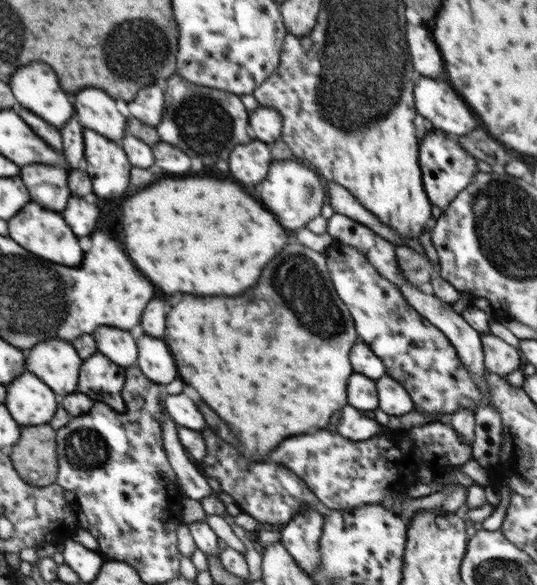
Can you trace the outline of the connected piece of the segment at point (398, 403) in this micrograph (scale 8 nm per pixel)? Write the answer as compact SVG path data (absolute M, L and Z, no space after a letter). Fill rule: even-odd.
M385 374L375 380L378 407L388 415L401 416L414 410L414 402L400 382Z

